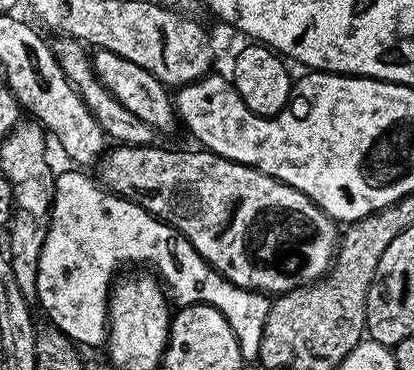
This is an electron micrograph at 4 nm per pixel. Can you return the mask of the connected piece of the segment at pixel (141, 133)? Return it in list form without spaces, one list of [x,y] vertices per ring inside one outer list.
[[[61,36],[55,37],[53,40],[55,42],[52,42],[52,51],[55,61],[58,62],[59,68],[62,69],[64,76],[70,82],[70,87],[78,93],[80,100],[88,108],[88,112],[92,112],[92,116],[100,124],[107,139],[124,146],[151,145],[155,141],[156,131],[148,124],[144,124],[144,120],[140,120],[140,116],[132,116],[132,112],[128,112],[128,108],[124,108],[124,104],[120,104],[104,88],[104,84],[100,84],[100,80],[95,78],[94,67],[83,43],[77,42],[74,38]]]

